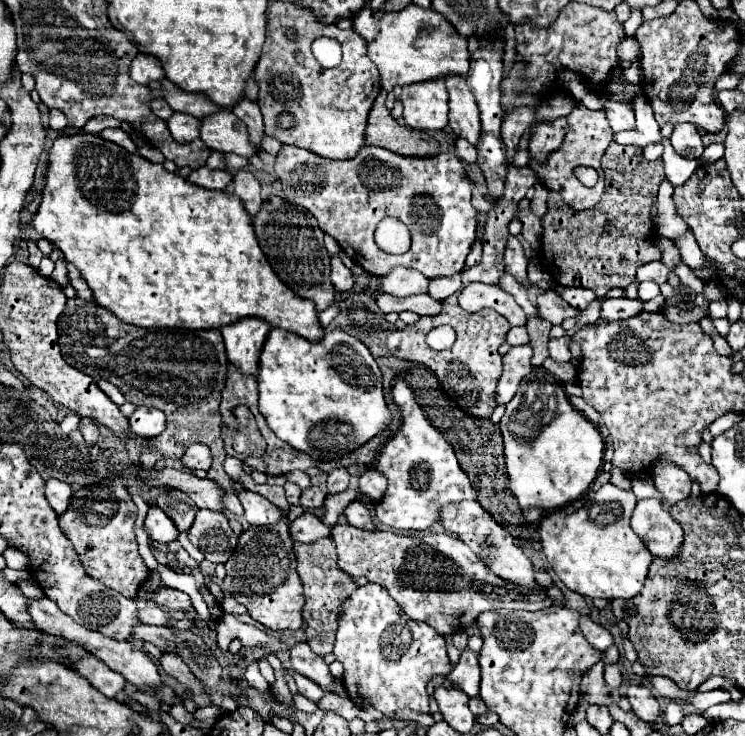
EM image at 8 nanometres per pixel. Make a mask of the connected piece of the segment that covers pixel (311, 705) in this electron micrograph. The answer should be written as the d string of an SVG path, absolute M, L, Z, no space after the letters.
M299 693L293 695L294 706L298 710L314 712L318 709L317 703L310 701Z

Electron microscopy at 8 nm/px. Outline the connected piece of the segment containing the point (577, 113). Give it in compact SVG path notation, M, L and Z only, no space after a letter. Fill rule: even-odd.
M577 104L577 106L573 108L573 112L567 116L567 122L569 122L569 132L565 134L563 144L561 144L553 154L549 154L545 162L537 162L537 160L529 158L529 166L531 166L531 170L537 174L537 178L543 182L543 186L545 186L547 190L553 190L553 192L561 194L563 200L565 200L573 210L581 212L581 210L593 208L593 206L601 200L601 196L603 196L601 156L603 156L603 152L607 150L607 146L609 146L611 140L613 140L613 130L611 130L611 126L609 126L609 120L607 120L603 108L601 108L601 110L589 110L589 108L585 108L583 104ZM577 166L591 166L591 168L597 170L599 180L597 180L597 184L595 184L593 188L583 186L583 184L575 178L573 170L575 170Z

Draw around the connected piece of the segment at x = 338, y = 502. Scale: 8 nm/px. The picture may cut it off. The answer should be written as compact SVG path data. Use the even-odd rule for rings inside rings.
M347 488L345 492L339 492L339 494L329 494L327 496L327 504L325 504L325 516L323 520L329 524L329 526L335 526L337 524L337 516L343 512L343 508L355 500L359 496L359 490L351 490Z

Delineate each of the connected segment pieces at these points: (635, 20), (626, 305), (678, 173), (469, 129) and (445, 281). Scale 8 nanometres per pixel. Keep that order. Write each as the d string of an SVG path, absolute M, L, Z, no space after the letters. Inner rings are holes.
M631 10L631 18L623 24L625 36L633 36L639 26L641 26L641 10Z
M607 298L601 304L601 318L607 320L625 320L635 316L637 312L641 312L643 304L639 298L629 300L629 298Z
M659 138L657 142L661 142L664 147L662 156L664 171L667 180L673 184L673 186L679 186L679 184L685 184L689 180L689 176L697 170L697 166L701 164L699 158L683 158L681 154L677 154L671 146L671 142L667 138Z
M449 74L445 78L449 92L449 126L455 136L461 136L475 144L479 140L481 122L477 102L467 86L467 80L459 74Z
M461 274L451 277L433 278L429 284L429 294L437 300L445 300L461 288Z

